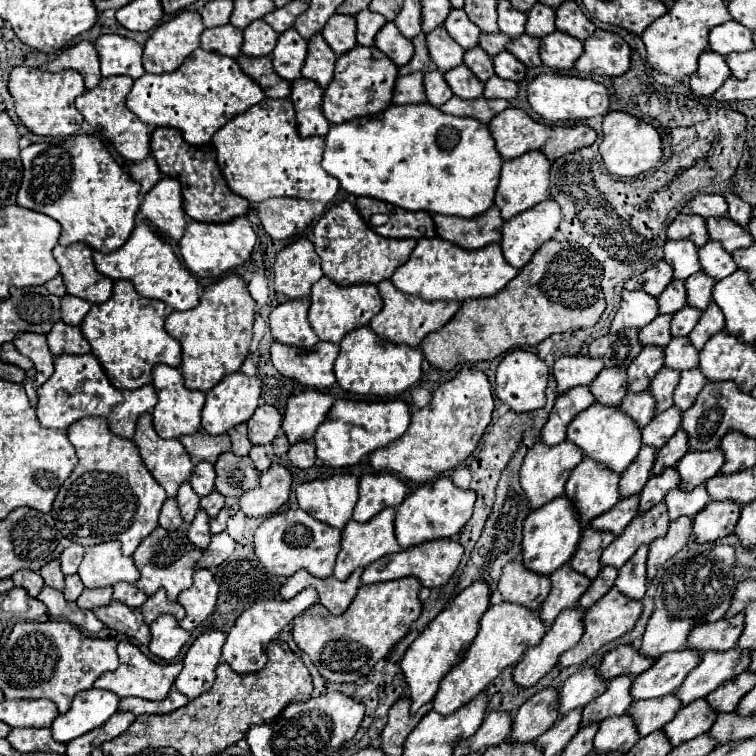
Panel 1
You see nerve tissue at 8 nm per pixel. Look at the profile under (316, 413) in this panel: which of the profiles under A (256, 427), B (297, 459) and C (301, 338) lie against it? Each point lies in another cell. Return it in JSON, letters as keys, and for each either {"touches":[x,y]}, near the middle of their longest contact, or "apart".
{"A":{"touches":[281,423]},"B":{"touches":[301,440]},"C":"apart"}

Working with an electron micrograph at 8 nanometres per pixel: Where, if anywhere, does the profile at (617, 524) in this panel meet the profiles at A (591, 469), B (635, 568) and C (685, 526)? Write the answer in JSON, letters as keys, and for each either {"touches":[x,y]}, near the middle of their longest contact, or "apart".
{"A":{"touches":[604,512]},"B":"apart","C":"apart"}

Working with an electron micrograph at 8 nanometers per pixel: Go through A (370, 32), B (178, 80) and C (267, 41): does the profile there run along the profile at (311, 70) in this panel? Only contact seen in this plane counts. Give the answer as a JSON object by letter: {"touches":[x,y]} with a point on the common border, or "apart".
{"A":"apart","B":"apart","C":"apart"}

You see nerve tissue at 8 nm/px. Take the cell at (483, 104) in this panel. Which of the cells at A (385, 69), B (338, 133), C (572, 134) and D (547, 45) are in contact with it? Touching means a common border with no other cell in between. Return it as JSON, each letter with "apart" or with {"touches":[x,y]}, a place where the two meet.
{"A":"apart","B":{"touches":[463,116]},"C":{"touches":[497,113]},"D":"apart"}

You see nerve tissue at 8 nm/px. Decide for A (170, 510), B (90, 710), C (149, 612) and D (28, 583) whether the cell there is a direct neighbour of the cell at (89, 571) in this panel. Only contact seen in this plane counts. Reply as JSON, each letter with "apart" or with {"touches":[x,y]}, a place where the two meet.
{"A":"apart","B":"apart","C":"apart","D":"apart"}

